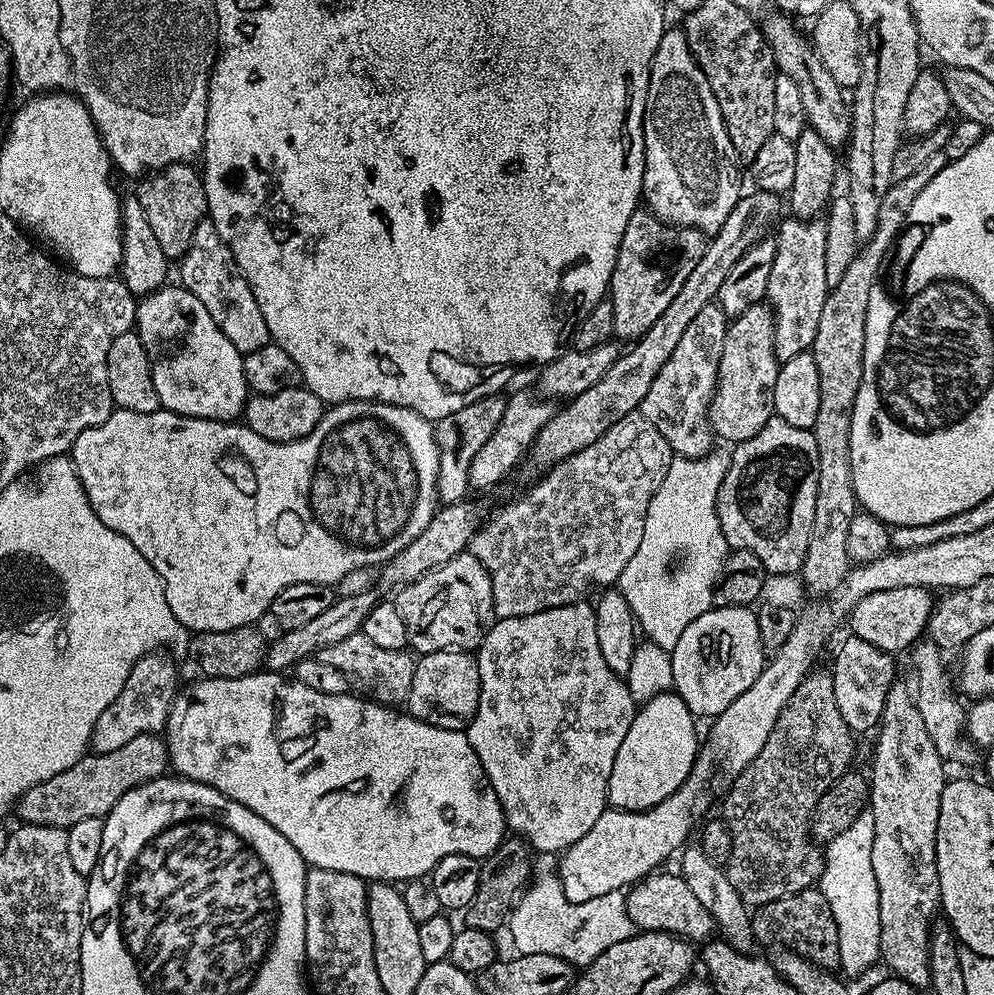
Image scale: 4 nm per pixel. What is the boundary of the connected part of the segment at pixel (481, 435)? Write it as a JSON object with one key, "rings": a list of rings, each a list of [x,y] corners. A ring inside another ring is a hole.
{"rings":[[[493,394],[470,402],[470,406],[462,406],[462,410],[458,410],[452,416],[435,421],[436,445],[440,451],[440,469],[436,487],[441,493],[449,492],[452,495],[449,497],[464,498],[464,495],[470,492],[468,475],[474,462],[474,454],[478,454],[478,450],[486,446],[490,434],[494,434],[494,430],[498,428],[498,422],[502,422],[502,414],[505,413],[507,405],[507,399],[503,395]]]}

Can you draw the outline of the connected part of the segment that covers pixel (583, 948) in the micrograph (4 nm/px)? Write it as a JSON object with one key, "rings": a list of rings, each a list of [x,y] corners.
{"rings":[[[552,878],[549,884],[534,884],[520,893],[506,921],[506,932],[512,935],[517,953],[552,954],[570,965],[586,966],[594,962],[598,954],[618,942],[626,942],[638,931],[627,912],[623,891],[602,894],[602,898],[590,898],[590,902],[575,904],[566,898],[559,879]]]}

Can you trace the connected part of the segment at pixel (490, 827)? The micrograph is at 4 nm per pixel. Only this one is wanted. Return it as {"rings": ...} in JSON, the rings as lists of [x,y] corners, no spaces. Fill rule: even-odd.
{"rings":[[[261,670],[252,676],[243,676],[242,678],[214,678],[213,680],[200,678],[197,679],[197,684],[190,685],[185,692],[184,689],[177,691],[176,699],[172,701],[172,709],[168,715],[167,722],[164,724],[162,733],[162,739],[165,746],[168,748],[168,763],[171,771],[183,779],[193,780],[199,784],[210,786],[214,790],[221,792],[226,798],[230,798],[234,802],[246,806],[246,810],[258,814],[258,818],[266,818],[266,822],[270,822],[270,826],[274,826],[274,830],[278,830],[278,834],[282,834],[286,838],[286,842],[290,842],[290,846],[294,846],[294,850],[298,850],[298,854],[304,859],[305,865],[314,868],[325,868],[326,870],[342,870],[346,874],[363,876],[372,882],[407,882],[409,880],[419,880],[427,877],[432,872],[433,867],[438,866],[438,862],[442,862],[442,858],[446,858],[448,852],[450,854],[466,854],[467,856],[473,855],[477,858],[487,858],[504,843],[506,839],[506,825],[504,822],[504,811],[498,802],[498,794],[494,794],[490,782],[482,775],[480,763],[478,762],[478,754],[474,754],[474,750],[470,746],[470,742],[464,732],[442,730],[438,726],[430,726],[426,722],[414,719],[413,716],[409,716],[403,711],[393,710],[391,707],[382,704],[374,704],[371,700],[361,698],[356,694],[341,696],[332,694],[328,697],[326,693],[319,693],[318,690],[312,690],[300,680],[295,678],[289,678],[289,680],[287,680],[288,678],[287,675],[278,672]]]}

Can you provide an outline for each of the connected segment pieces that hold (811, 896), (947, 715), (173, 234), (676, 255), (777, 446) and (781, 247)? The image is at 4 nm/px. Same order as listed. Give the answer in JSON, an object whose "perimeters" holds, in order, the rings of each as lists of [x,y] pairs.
{"perimeters":[[[[813,886],[801,892],[781,895],[774,903],[763,905],[759,912],[765,930],[773,932],[781,945],[795,949],[805,960],[816,964],[820,969],[832,970],[839,965],[840,947],[838,946],[838,926],[834,922],[834,910],[830,910],[830,902],[826,902],[826,898],[820,892],[819,887]]],[[[924,638],[911,649],[910,655],[912,655],[913,662],[916,663],[916,688],[914,684],[914,699],[918,710],[922,714],[922,722],[926,722],[926,734],[930,734],[930,742],[934,742],[934,750],[938,750],[940,759],[945,762],[951,762],[951,760],[953,760],[956,764],[974,763],[978,748],[964,733],[966,720],[962,715],[962,708],[960,712],[959,702],[952,697],[952,692],[948,689],[948,680],[944,677],[943,672],[944,664],[940,661],[940,656],[942,656],[941,648],[939,648],[933,640]]],[[[191,163],[172,164],[158,172],[151,173],[150,178],[139,181],[134,188],[138,202],[142,202],[142,211],[150,221],[155,237],[162,246],[162,254],[170,262],[179,261],[186,254],[190,242],[194,238],[194,230],[208,216],[208,199],[204,189],[201,173],[192,169]]],[[[647,210],[630,214],[626,234],[618,246],[618,258],[612,275],[610,299],[614,310],[614,336],[617,341],[635,342],[662,318],[662,310],[674,302],[690,270],[698,266],[708,248],[709,237],[696,228],[677,228],[666,224]]],[[[773,414],[754,434],[731,449],[732,461],[718,490],[716,513],[729,549],[745,548],[762,562],[765,573],[788,576],[799,573],[806,558],[810,530],[814,526],[814,506],[818,502],[818,442],[807,428],[790,426],[790,422]]],[[[795,218],[781,219],[778,224],[780,233],[774,236],[776,253],[774,266],[770,266],[770,282],[768,283],[767,303],[775,316],[774,346],[776,359],[783,362],[794,358],[794,354],[809,351],[814,342],[814,334],[818,334],[818,321],[822,318],[822,306],[826,306],[826,298],[830,291],[826,282],[826,226],[824,220],[798,220]]]]}

